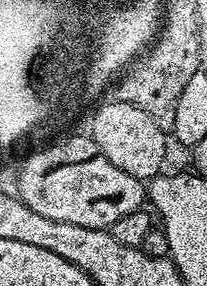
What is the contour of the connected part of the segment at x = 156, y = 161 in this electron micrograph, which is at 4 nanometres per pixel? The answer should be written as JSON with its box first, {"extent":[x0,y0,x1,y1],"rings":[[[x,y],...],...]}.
{"extent":[90,100,165,180],"rings":[[[104,100],[95,109],[97,110],[92,114],[92,130],[90,130],[90,136],[94,140],[94,144],[102,152],[102,156],[106,156],[106,160],[110,160],[110,164],[122,168],[122,172],[130,172],[130,176],[141,180],[154,178],[165,169],[165,131],[160,130],[158,124],[154,124],[154,120],[150,120],[150,116],[146,116],[146,112],[142,112],[142,108],[134,108],[134,104],[126,104],[125,102]]]}

